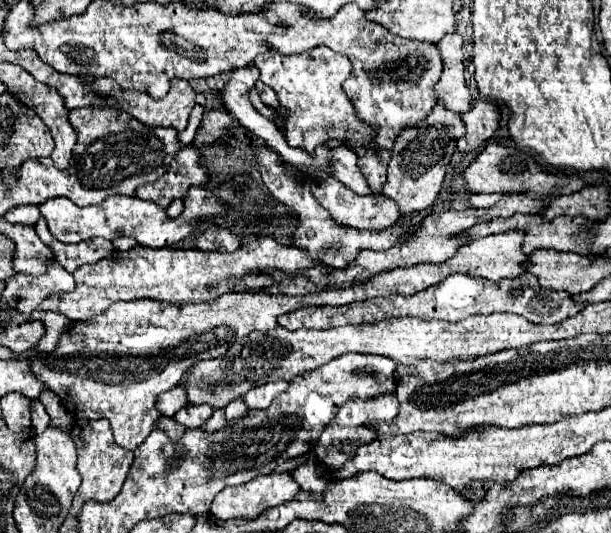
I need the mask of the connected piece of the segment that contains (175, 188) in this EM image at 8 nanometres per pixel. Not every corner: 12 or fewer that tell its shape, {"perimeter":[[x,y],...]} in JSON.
{"perimeter":[[186,146],[170,172],[138,190],[138,198],[166,208],[186,188],[204,184],[208,172],[198,166],[198,150]]}

